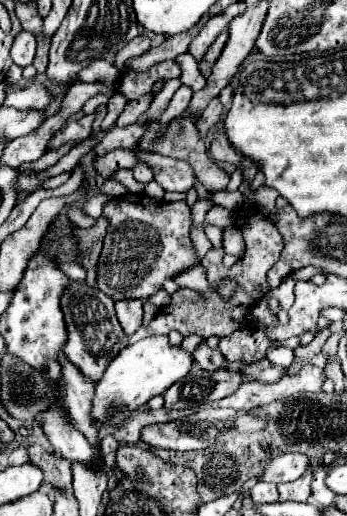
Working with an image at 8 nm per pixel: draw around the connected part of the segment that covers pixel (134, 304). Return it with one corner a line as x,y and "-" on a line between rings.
129,299
129,301
119,301
115,303
115,311
117,311
117,319
125,331
125,335
133,335
143,321
143,301
139,299

